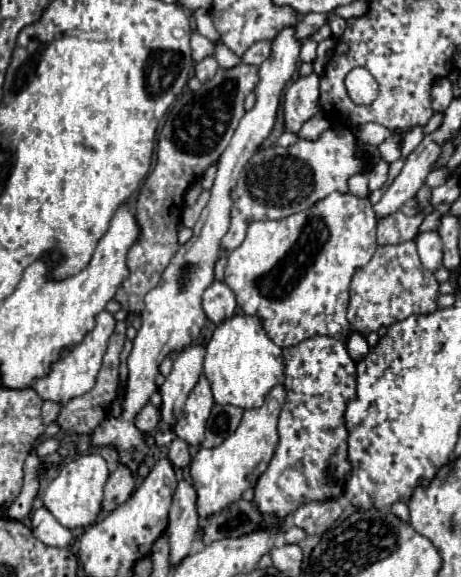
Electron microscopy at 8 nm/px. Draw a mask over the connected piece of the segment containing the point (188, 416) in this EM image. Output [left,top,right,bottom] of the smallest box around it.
[173,375,215,445]

